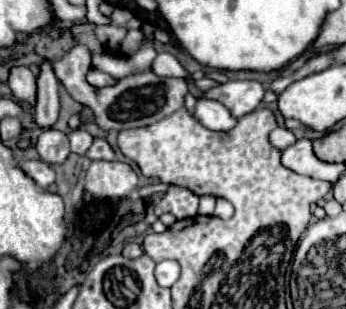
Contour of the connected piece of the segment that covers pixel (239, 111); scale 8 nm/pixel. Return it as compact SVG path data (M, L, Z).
M227 81L207 89L203 97L223 103L233 117L243 117L261 105L263 93L265 89L259 81Z

